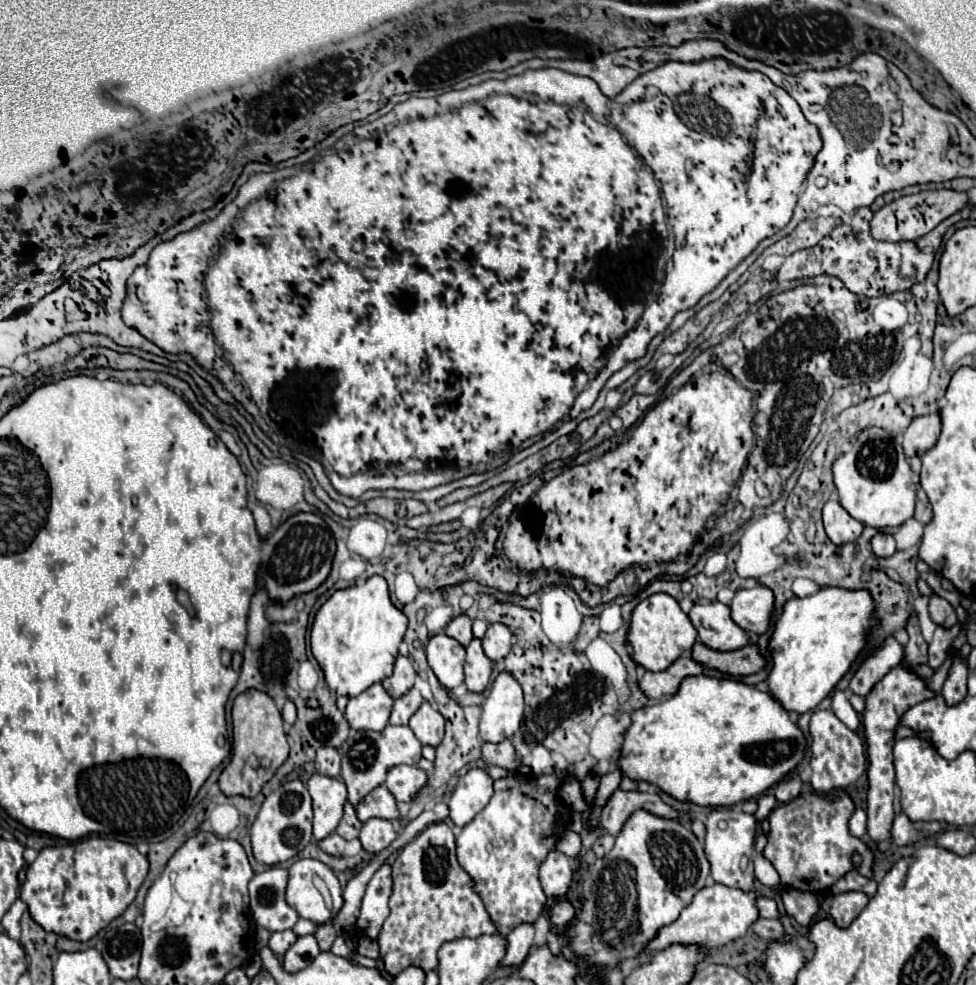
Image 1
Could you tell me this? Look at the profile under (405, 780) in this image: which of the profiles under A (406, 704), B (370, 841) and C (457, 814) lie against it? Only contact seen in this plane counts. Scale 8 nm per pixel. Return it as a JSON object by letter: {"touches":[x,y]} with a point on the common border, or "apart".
{"A":"apart","B":"apart","C":"apart"}

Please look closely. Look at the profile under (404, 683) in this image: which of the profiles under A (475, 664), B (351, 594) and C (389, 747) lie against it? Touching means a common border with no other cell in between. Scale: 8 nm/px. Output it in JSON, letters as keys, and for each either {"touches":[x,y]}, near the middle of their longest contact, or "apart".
{"A":"apart","B":{"touches":[393,669]},"C":"apart"}

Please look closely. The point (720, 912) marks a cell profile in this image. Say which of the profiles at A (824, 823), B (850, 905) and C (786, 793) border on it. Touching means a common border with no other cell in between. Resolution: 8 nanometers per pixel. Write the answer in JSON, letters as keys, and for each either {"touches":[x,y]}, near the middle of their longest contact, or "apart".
{"A":"apart","B":"apart","C":"apart"}

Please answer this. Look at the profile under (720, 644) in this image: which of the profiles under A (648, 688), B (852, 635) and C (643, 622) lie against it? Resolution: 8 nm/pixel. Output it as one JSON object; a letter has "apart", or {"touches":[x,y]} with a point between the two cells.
{"A":"apart","B":"apart","C":{"touches":[693,625]}}

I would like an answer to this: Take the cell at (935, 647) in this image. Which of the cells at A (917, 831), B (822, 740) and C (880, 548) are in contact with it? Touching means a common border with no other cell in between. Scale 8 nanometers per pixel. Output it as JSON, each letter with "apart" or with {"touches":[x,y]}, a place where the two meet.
{"A":"apart","B":"apart","C":"apart"}

